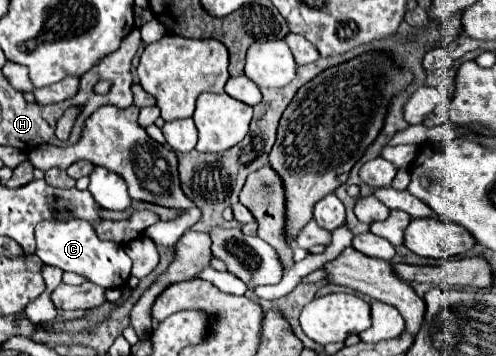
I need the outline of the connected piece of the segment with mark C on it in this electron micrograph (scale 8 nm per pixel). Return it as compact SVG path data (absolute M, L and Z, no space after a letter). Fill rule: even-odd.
M44 220L36 226L36 242L36 254L44 264L82 275L88 282L102 288L122 288L130 278L132 260L128 258L124 248L116 242L100 240L94 226L86 220Z

